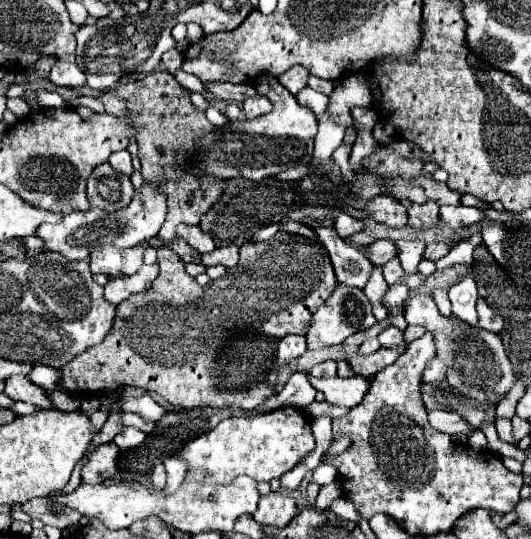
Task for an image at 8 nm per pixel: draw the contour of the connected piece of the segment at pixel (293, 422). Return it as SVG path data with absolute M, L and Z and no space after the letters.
M286 406L258 416L234 416L222 420L214 430L194 438L182 450L176 452L176 458L184 460L188 468L204 468L206 478L200 484L198 496L208 498L216 486L232 482L236 476L250 476L256 482L270 482L292 470L308 452L316 446L310 416L296 408Z

